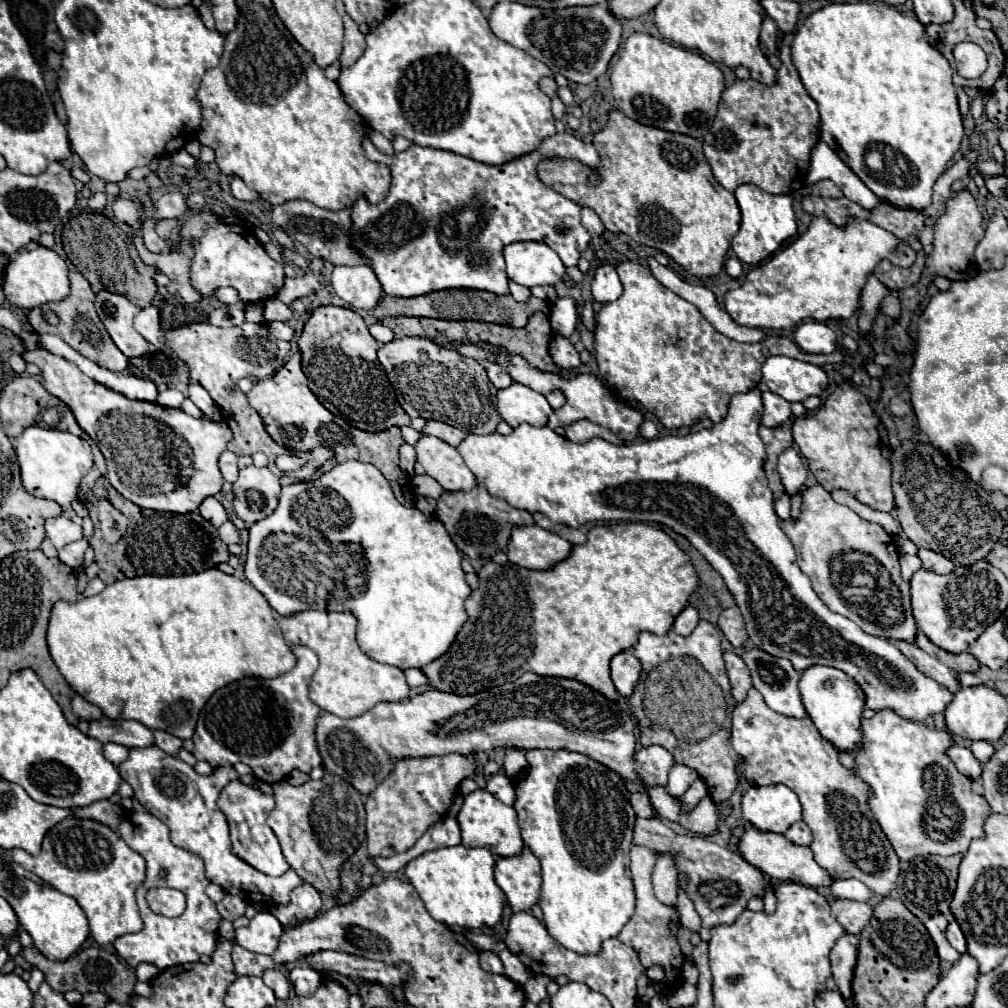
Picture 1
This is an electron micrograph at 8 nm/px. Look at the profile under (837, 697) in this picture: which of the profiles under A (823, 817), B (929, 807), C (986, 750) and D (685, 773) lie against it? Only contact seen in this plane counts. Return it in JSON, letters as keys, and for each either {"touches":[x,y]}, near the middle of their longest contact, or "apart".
{"A":{"touches":[821,735]},"B":{"touches":[862,737]},"C":"apart","D":"apart"}

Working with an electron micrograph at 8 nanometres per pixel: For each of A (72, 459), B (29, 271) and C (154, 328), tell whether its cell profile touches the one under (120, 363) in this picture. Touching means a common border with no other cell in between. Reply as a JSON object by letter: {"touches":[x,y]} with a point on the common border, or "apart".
{"A":"apart","B":{"touches":[55,301]},"C":"apart"}

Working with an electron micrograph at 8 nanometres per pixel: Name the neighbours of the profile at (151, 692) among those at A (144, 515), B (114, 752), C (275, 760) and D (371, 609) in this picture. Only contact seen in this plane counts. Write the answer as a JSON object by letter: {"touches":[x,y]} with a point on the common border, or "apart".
{"A":{"touches":[180,574]},"B":"apart","C":{"touches":[244,678]},"D":{"touches":[263,596]}}

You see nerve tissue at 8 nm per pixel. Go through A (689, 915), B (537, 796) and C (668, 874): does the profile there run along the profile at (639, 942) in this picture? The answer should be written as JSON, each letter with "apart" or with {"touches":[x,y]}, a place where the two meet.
{"A":{"touches":[678,917]},"B":{"touches":[633,888]},"C":{"touches":[653,889]}}

